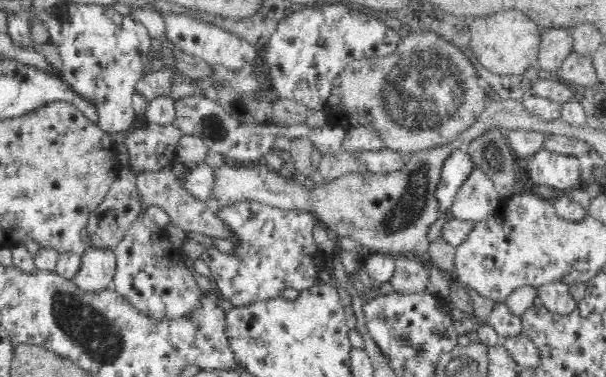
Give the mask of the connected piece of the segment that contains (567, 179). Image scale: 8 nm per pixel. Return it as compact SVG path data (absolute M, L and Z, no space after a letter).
M547 149L529 157L527 172L531 178L529 184L549 187L559 195L572 191L582 183L581 163L577 157Z

